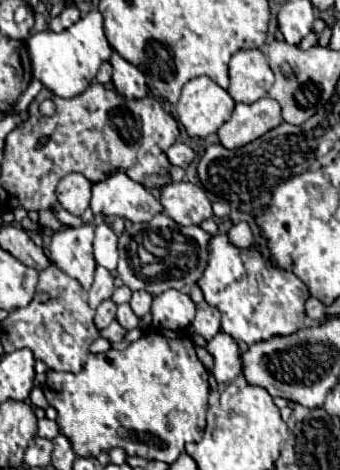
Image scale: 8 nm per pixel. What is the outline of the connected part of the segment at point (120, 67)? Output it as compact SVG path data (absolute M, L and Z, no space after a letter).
M112 52L110 56L110 64L114 68L112 84L120 94L124 94L124 98L144 98L146 96L146 90L148 90L146 80L144 80L144 74L136 66L126 62L116 52Z

